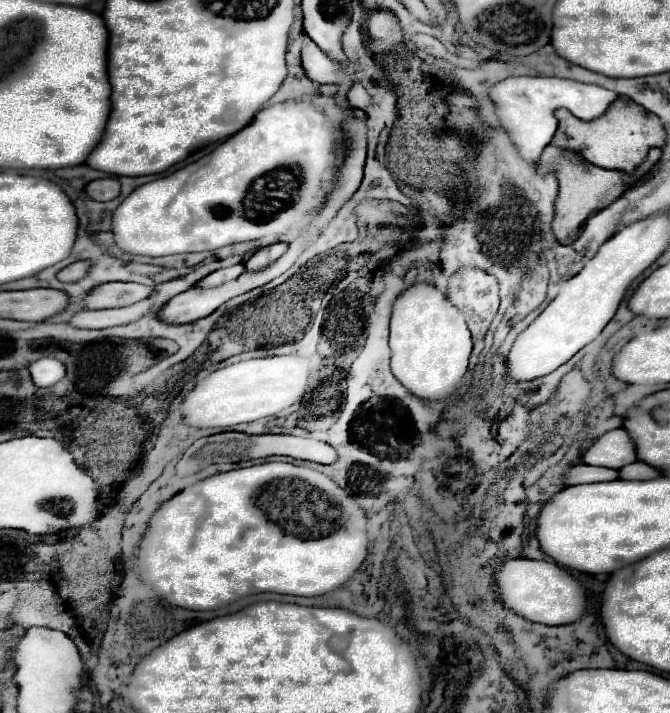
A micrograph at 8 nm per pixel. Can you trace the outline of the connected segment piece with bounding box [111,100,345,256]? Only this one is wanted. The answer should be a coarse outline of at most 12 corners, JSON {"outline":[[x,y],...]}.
{"outline":[[307,100],[261,110],[113,212],[141,256],[299,228],[341,162]]}

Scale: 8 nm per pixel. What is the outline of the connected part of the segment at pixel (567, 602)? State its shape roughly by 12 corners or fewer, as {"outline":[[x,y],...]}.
{"outline":[[505,560],[503,604],[563,626],[587,612],[583,582],[555,562]]}

